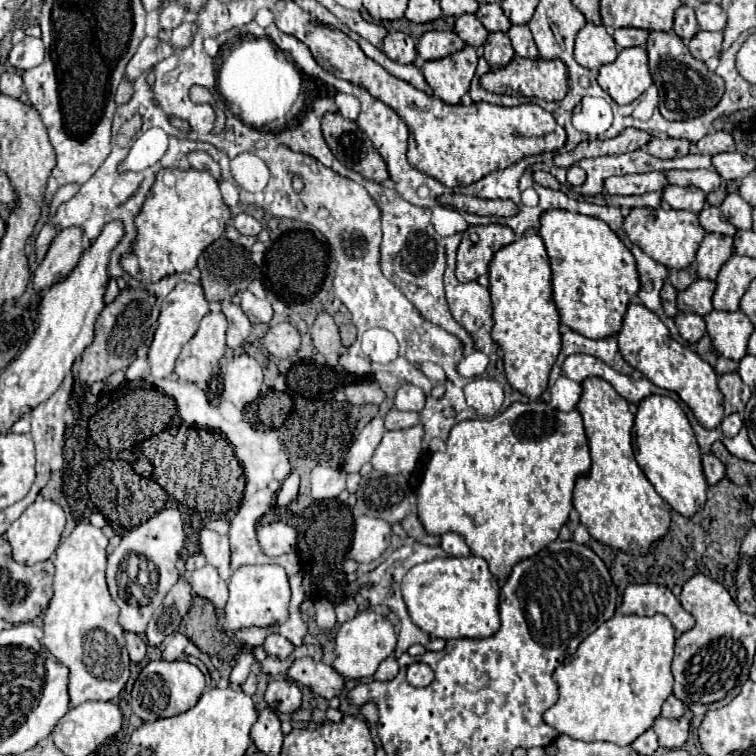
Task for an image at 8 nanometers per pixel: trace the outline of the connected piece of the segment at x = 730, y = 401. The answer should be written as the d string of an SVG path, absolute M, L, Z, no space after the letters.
M723 374L719 378L719 390L725 396L725 414L733 414L733 412L743 412L747 400L751 398L751 390L747 384L743 384L739 374Z

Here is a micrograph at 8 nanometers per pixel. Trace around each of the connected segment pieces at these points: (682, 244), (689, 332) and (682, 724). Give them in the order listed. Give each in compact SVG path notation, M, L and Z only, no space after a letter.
M633 208L631 214L625 218L623 230L627 238L639 246L645 254L649 254L653 260L661 262L669 270L683 270L689 264L693 264L697 256L697 248L701 246L701 240L705 238L705 230L699 224L697 214L685 212L685 210L671 210L671 208Z
M679 312L675 316L675 324L679 328L679 334L683 336L683 340L687 340L689 344L695 344L697 340L701 340L701 336L705 336L707 328L705 328L705 320L697 314L685 314L685 312Z
M659 718L655 722L655 732L659 736L659 744L665 748L681 748L687 740L689 734L689 720L677 718L677 720L667 720L667 718Z

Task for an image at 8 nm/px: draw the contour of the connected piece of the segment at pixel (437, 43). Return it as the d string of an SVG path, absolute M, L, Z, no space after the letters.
M425 32L419 40L417 52L423 60L441 60L453 52L459 52L461 48L465 48L463 40L455 34L455 32Z

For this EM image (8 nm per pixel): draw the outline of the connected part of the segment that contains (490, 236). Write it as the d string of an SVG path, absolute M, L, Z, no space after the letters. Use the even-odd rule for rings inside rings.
M489 224L489 226L471 226L469 230L463 232L463 240L459 244L457 250L457 280L461 282L475 282L479 276L485 276L489 272L489 264L495 256L497 250L509 246L511 242L515 242L517 236L513 234L513 230L509 226L501 226L501 224ZM471 236L477 236L477 240L471 240Z

